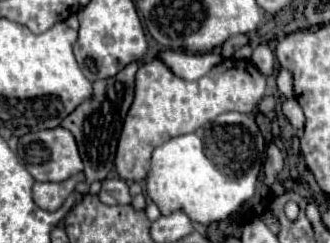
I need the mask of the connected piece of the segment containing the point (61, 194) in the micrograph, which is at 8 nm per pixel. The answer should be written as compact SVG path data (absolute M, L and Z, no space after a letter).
M83 174L71 176L65 182L35 182L33 184L33 200L43 210L59 210L67 196L75 190L75 184L85 180Z

